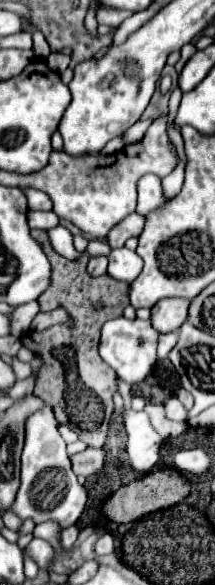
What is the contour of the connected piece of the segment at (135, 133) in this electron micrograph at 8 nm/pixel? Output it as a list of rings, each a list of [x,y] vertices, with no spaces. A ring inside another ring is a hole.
[[[140,119],[138,123],[134,123],[134,125],[126,131],[126,143],[132,143],[132,141],[140,139],[140,137],[144,135],[144,131],[150,127],[150,123],[153,121],[154,119]]]

